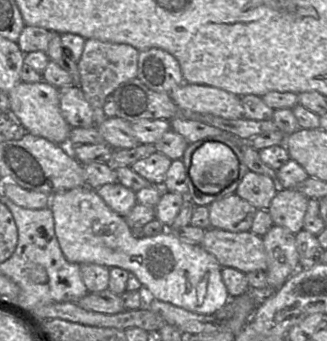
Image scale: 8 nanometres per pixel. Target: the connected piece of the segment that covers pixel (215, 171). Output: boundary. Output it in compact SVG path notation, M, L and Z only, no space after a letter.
M210 138L198 141L189 176L200 191L217 194L234 182L238 172L238 158L228 145Z

